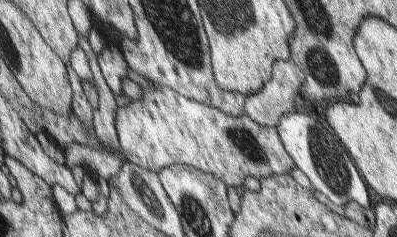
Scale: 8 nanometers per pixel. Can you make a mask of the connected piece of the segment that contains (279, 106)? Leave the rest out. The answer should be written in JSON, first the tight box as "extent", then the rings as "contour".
{"extent":[245,60,306,125],"contour":[[[277,60],[273,79],[258,93],[245,96],[245,113],[260,125],[279,125],[280,119],[296,111],[296,97],[302,96],[306,75],[292,60]]]}

